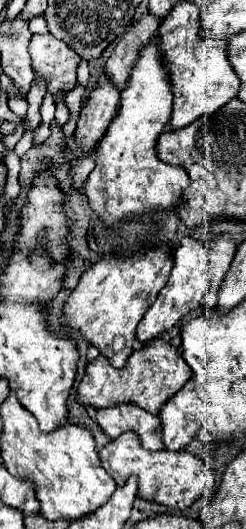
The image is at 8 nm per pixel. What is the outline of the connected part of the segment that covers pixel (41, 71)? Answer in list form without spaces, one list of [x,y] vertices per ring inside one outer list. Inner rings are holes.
[[[52,34],[32,36],[28,46],[34,76],[46,80],[46,90],[54,96],[62,92],[68,94],[76,88],[76,70],[80,56],[64,42],[56,40]]]

